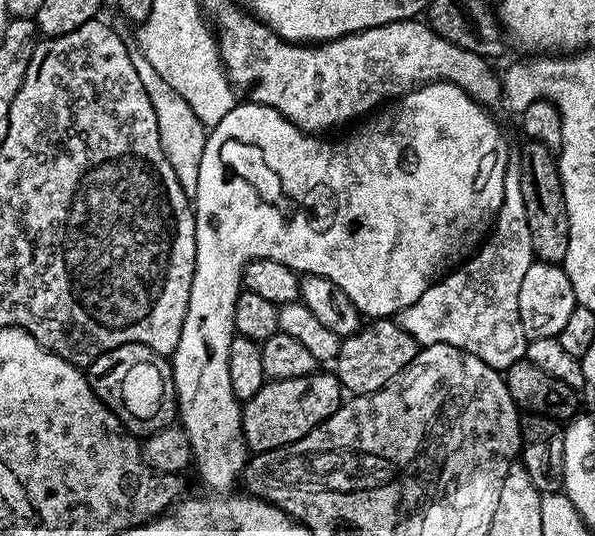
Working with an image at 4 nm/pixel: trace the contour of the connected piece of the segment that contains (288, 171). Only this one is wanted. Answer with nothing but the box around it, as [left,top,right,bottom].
[170,82,510,490]

